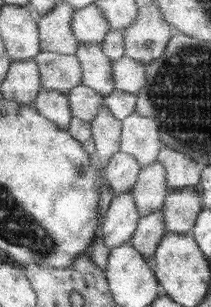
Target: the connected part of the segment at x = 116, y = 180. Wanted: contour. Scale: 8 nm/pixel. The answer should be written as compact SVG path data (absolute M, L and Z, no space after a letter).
M125 152L116 153L109 161L103 175L108 179L114 195L132 192L140 178L142 165L133 155Z

